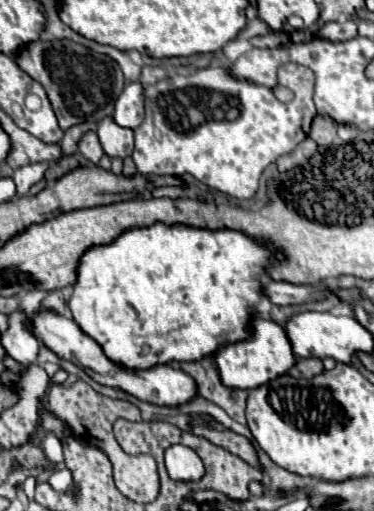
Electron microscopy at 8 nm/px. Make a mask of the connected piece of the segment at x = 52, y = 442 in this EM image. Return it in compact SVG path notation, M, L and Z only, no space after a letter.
M47 433L47 435L45 435L43 445L45 445L45 455L47 455L47 459L49 459L49 461L53 461L53 463L63 461L61 441L59 441L59 439L57 439L53 433Z

